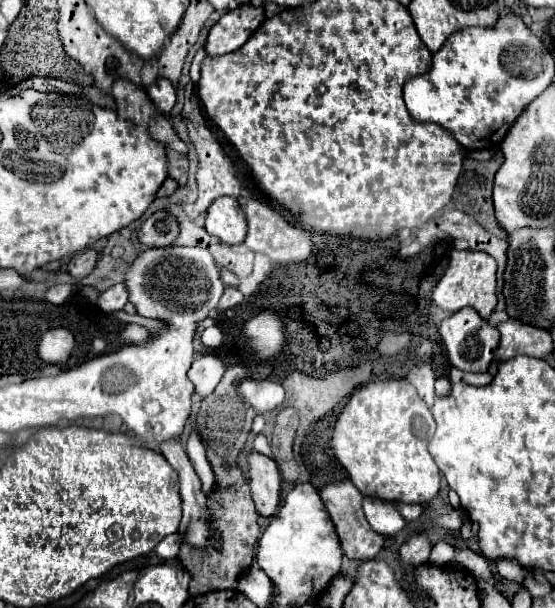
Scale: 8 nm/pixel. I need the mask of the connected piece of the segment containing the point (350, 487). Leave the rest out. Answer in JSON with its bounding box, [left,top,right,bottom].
[321,483,385,559]

